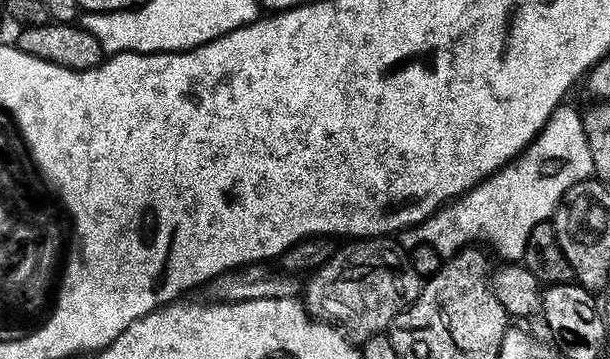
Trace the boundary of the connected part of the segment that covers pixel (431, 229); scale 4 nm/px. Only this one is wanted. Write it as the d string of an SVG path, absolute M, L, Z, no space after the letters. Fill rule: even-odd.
M563 106L514 163L489 176L479 188L455 200L432 219L411 228L404 240L410 246L427 244L443 258L453 258L462 249L477 244L491 244L503 256L503 261L525 261L532 230L547 223L558 203L565 201L575 186L587 183L593 176L592 150L588 146L583 113Z

